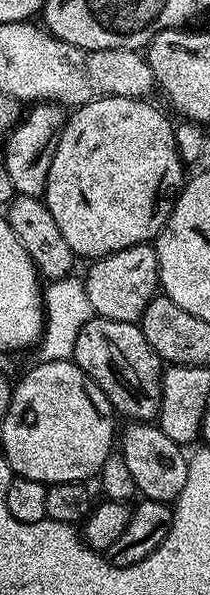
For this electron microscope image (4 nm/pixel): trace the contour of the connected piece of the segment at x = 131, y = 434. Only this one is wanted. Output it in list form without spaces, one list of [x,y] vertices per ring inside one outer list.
[[[130,422],[120,432],[120,451],[128,474],[132,474],[137,495],[148,500],[159,500],[165,504],[177,501],[184,482],[188,482],[190,461],[183,445],[172,442],[168,434],[154,422]]]

